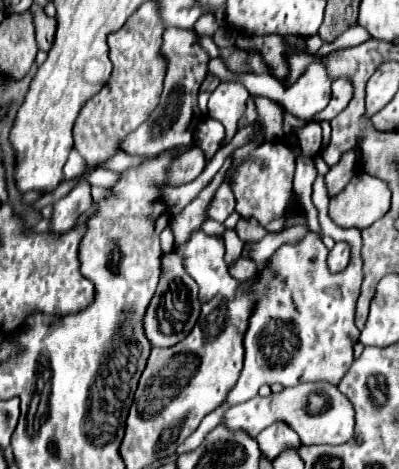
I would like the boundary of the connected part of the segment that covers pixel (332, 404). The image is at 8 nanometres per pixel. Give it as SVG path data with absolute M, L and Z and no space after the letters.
M313 382L313 384L299 384L293 388L283 388L279 394L269 394L265 398L255 396L243 404L229 408L223 416L223 424L231 430L247 430L249 436L257 436L261 428L267 428L275 420L285 420L301 438L301 444L343 444L353 436L353 406L351 402L339 392L337 386L327 382Z

